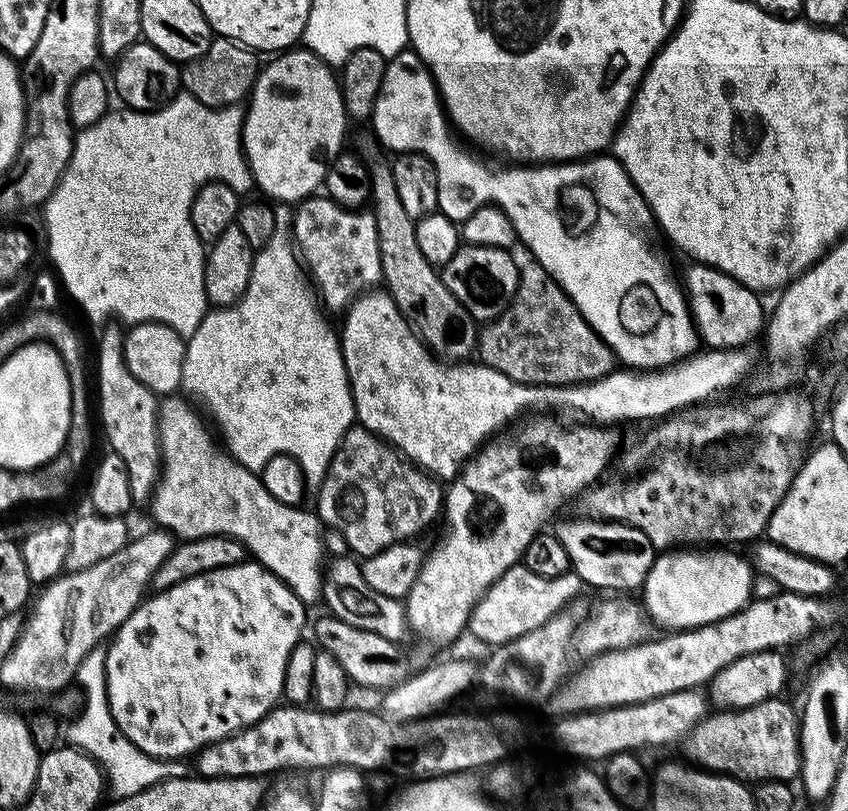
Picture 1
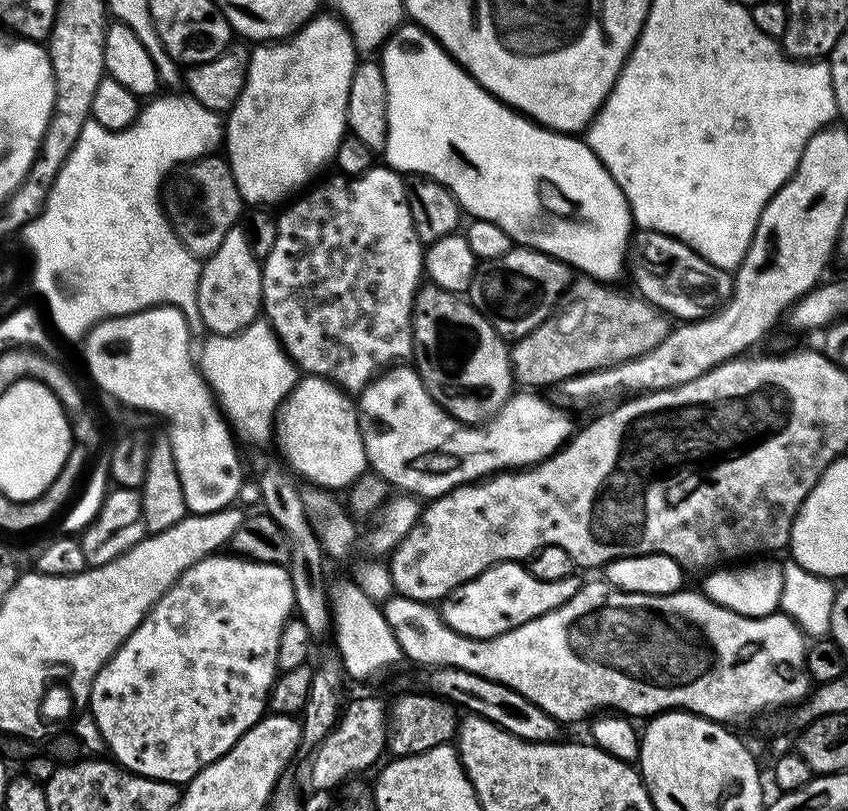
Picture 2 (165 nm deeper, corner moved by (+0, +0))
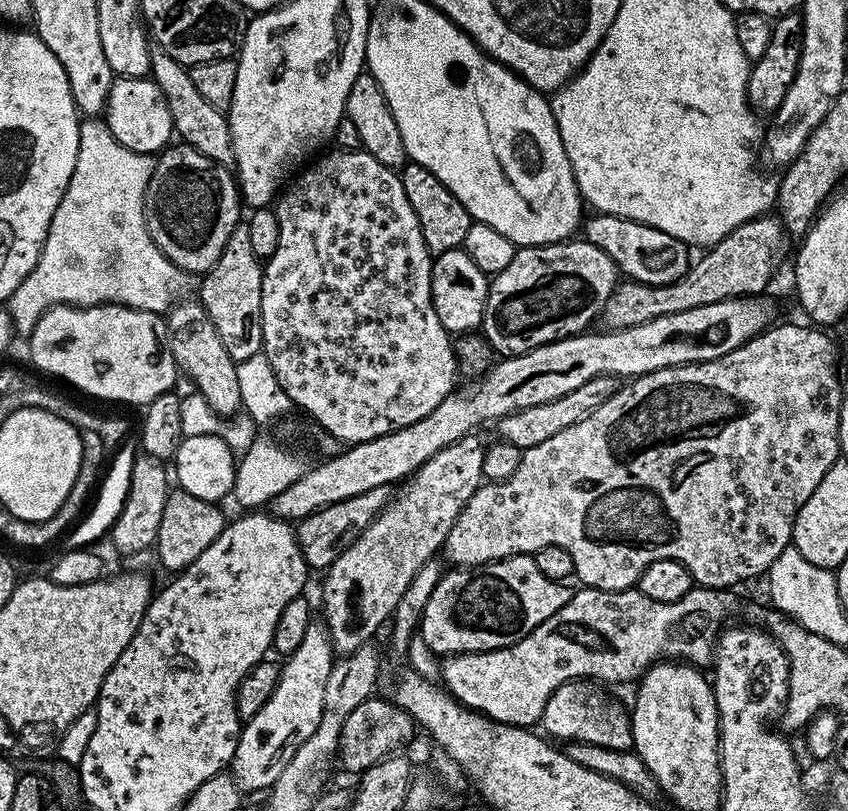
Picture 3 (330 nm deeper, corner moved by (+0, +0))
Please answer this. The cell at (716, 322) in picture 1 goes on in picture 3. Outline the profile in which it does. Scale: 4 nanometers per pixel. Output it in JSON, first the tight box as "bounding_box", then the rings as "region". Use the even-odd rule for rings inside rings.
{"bounding_box":[582,214,690,286],"region":[[[592,214],[582,224],[583,239],[590,241],[598,250],[610,254],[617,269],[624,272],[629,281],[638,284],[662,286],[672,284],[686,275],[690,267],[688,260],[689,245],[683,244],[678,238],[666,234],[662,230],[654,230],[654,226],[639,224],[621,216],[605,216]]]}

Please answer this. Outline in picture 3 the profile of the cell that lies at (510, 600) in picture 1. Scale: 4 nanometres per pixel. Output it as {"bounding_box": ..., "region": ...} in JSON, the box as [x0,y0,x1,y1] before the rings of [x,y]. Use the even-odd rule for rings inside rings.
{"bounding_box":[418,554,573,658],"region":[[[532,554],[508,556],[477,568],[456,566],[448,571],[452,572],[437,579],[418,627],[426,646],[440,658],[457,652],[489,652],[510,646],[542,626],[546,618],[556,613],[558,605],[573,594],[567,583],[546,578]]]}

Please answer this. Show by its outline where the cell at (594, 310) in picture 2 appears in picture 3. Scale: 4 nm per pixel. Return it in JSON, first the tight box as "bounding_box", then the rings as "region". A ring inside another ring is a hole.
{"bounding_box":[602,214,786,329],"region":[[[765,214],[735,228],[726,238],[713,244],[703,253],[700,261],[693,263],[680,280],[672,284],[654,286],[635,282],[617,283],[602,313],[609,329],[629,328],[666,314],[682,314],[682,310],[694,310],[694,306],[710,306],[710,302],[722,302],[739,296],[758,296],[772,280],[772,271],[780,260],[786,233],[777,217]]]}

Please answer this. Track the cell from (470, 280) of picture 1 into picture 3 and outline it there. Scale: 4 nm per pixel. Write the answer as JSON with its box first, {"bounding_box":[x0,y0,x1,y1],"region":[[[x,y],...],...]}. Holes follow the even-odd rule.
{"bounding_box":[482,238,618,357],"region":[[[583,238],[561,240],[559,244],[542,244],[535,248],[520,248],[510,266],[491,277],[484,311],[482,335],[501,357],[520,356],[543,344],[581,335],[593,327],[592,319],[604,311],[610,294],[618,283],[616,263],[598,246]]]}

